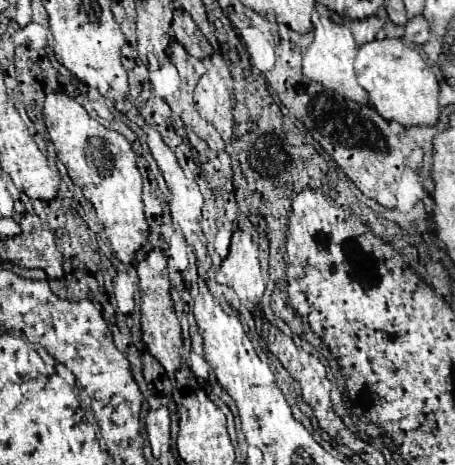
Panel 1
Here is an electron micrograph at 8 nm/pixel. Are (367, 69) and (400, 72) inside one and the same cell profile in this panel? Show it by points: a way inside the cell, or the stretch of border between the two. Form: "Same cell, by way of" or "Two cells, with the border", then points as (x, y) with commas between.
Same cell, by way of (383, 71)

